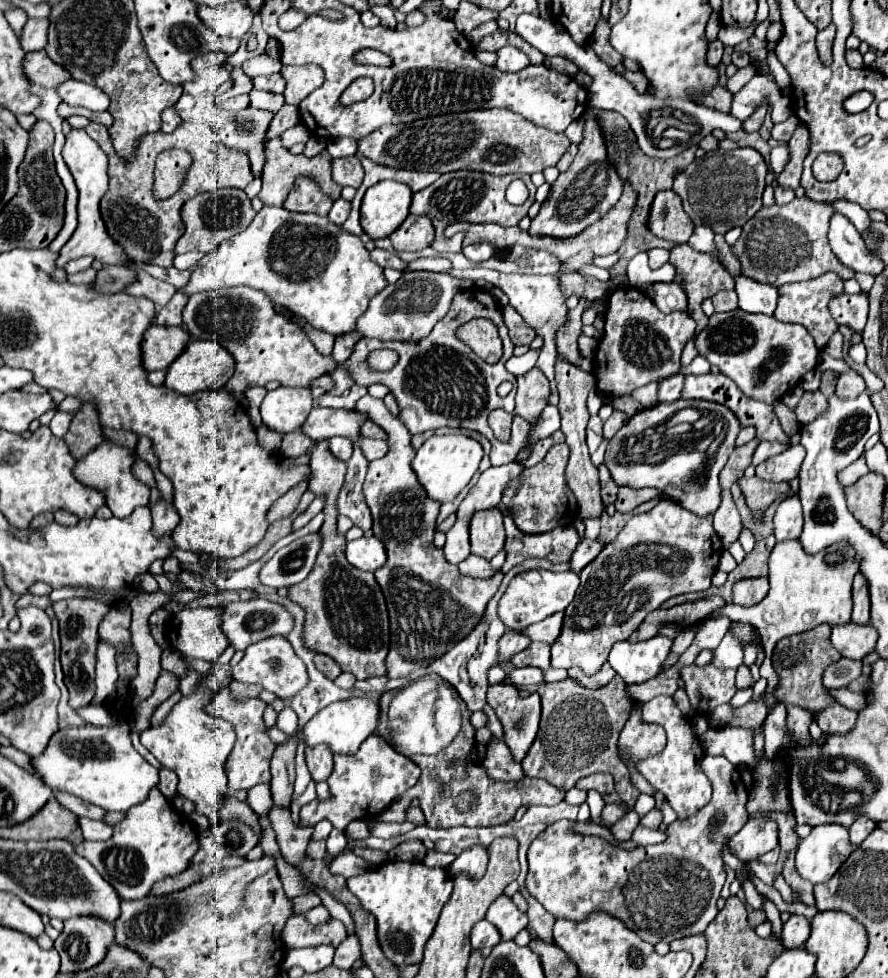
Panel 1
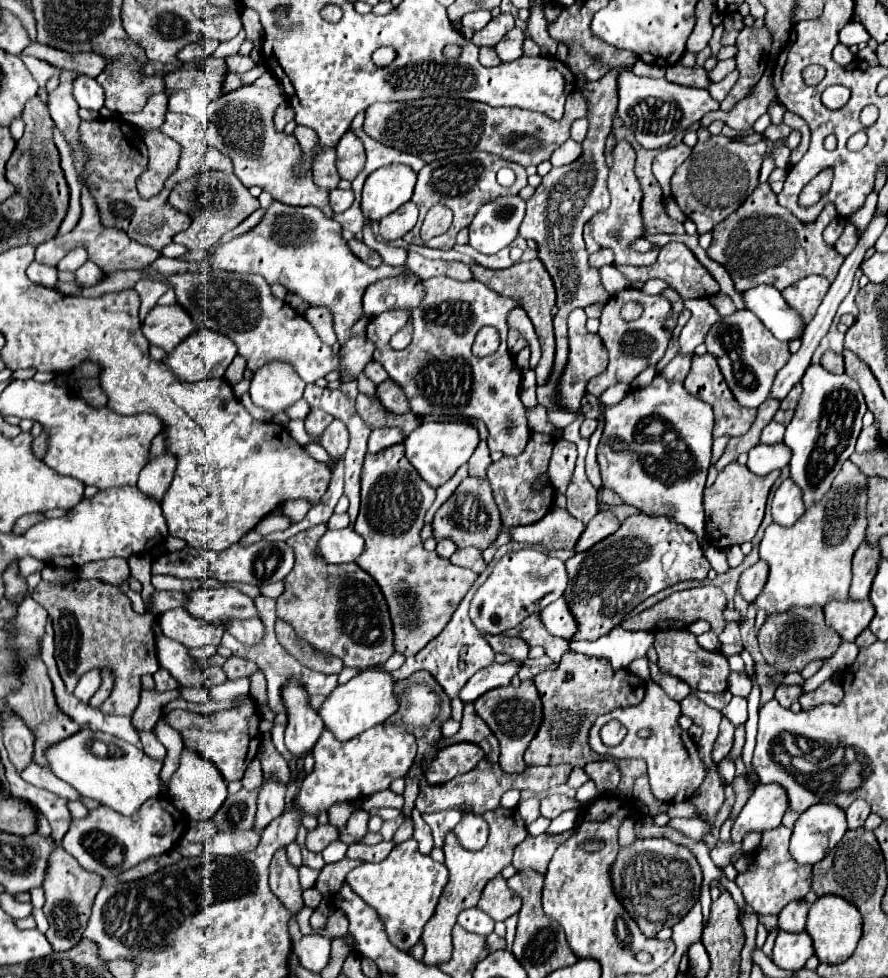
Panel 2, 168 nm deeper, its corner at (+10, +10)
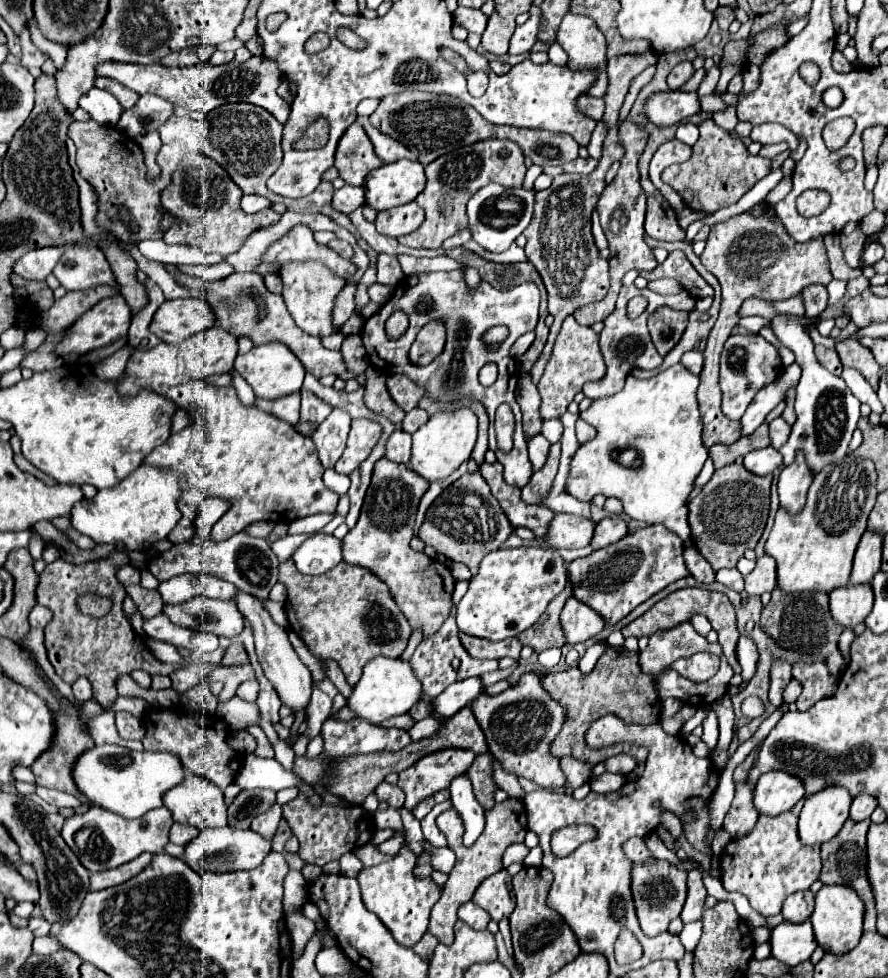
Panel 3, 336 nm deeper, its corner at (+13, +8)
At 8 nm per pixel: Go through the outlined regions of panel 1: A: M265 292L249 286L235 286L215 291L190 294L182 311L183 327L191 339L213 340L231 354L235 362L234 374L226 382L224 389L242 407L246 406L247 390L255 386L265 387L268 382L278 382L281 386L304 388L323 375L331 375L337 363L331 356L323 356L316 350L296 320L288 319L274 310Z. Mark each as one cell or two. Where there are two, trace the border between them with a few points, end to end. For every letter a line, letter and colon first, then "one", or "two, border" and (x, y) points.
A: one

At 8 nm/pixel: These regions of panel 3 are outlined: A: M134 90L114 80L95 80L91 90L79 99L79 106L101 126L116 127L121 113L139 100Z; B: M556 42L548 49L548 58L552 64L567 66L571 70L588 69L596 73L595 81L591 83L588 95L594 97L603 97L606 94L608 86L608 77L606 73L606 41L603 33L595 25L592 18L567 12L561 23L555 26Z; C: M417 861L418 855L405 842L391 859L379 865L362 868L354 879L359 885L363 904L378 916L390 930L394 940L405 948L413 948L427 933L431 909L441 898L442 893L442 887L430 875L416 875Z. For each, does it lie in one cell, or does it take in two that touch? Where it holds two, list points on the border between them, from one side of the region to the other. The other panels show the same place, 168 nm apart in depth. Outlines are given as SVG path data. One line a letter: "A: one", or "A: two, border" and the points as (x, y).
A: two, border (94, 86), (106, 89), (123, 110)
B: two, border (556, 41), (567, 55), (566, 65)
C: one

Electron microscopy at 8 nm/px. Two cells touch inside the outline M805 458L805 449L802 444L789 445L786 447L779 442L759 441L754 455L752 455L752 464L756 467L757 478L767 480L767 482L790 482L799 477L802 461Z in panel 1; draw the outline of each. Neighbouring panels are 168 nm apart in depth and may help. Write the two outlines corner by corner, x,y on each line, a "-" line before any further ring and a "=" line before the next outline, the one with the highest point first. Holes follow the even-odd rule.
759,441
754,455
752,455
751,463
754,466
758,466
758,464
768,460
768,458
781,454
784,450
787,450
787,447
779,442
=
802,444
789,445
781,454
768,458
756,467
757,478
767,482
790,482
799,477
805,449

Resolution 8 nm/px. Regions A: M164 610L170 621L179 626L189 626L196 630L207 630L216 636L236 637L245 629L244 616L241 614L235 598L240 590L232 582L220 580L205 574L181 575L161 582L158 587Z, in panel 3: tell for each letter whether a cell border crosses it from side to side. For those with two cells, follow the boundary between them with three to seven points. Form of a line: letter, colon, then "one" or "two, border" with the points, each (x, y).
A: two, border (233, 601), (198, 596), (176, 605), (164, 605)

